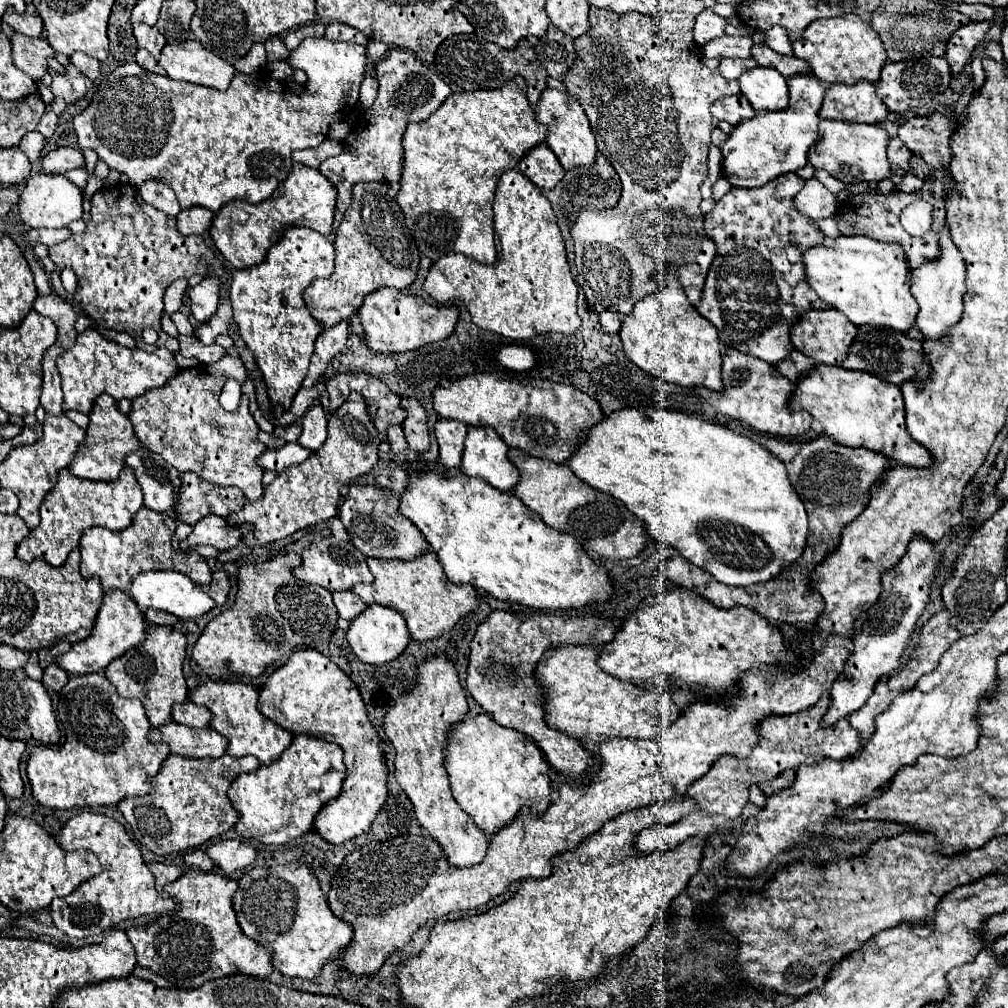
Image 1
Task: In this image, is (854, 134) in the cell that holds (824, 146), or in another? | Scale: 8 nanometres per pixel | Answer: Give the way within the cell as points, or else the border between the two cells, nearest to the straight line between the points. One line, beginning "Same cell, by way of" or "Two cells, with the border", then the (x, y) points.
Same cell, by way of (834, 150)

